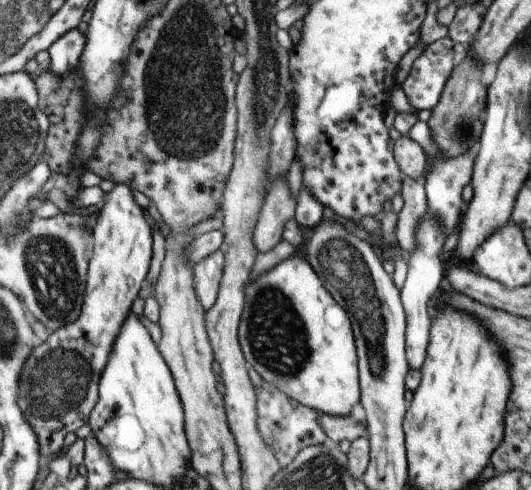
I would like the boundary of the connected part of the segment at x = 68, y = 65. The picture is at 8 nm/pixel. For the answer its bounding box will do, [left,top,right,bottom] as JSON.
[48,28,87,78]

